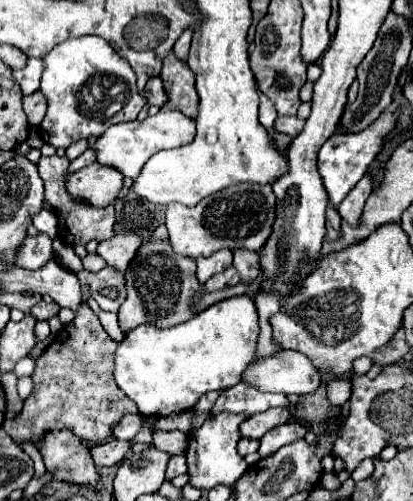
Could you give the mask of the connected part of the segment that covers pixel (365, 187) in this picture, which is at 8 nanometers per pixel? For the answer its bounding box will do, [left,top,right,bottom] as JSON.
[337,175,373,225]

